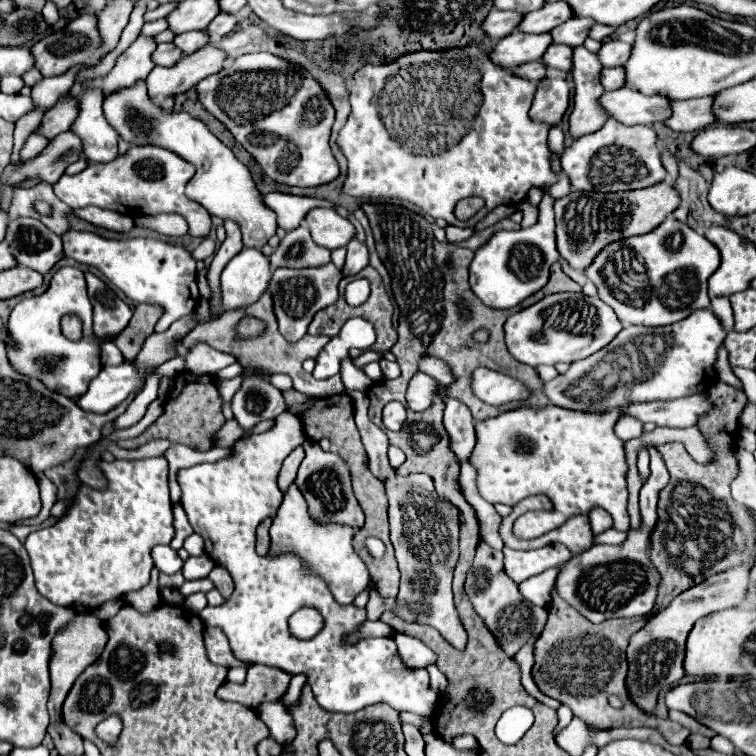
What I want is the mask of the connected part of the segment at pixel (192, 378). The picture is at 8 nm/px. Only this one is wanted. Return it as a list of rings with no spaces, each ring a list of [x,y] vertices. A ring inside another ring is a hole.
[[[180,372],[184,374],[184,380],[180,382],[180,388],[176,388],[164,402],[164,412],[162,416],[150,424],[144,434],[132,438],[132,440],[118,440],[120,448],[138,448],[150,440],[156,438],[166,438],[174,444],[186,444],[190,448],[198,448],[198,450],[210,450],[210,434],[216,432],[220,428],[220,424],[224,422],[224,414],[222,414],[222,400],[218,394],[218,388],[214,384],[212,376],[196,376],[192,372]]]

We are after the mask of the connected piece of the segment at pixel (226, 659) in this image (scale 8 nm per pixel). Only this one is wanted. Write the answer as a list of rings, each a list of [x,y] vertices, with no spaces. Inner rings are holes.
[[[206,628],[204,631],[204,644],[206,644],[206,654],[210,656],[210,660],[214,664],[222,664],[226,668],[234,668],[234,666],[248,668],[248,664],[242,664],[242,662],[234,660],[229,641],[221,629]]]

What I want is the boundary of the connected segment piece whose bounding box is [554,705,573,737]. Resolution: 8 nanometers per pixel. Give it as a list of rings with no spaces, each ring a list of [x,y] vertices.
[[[561,705],[557,710],[557,714],[559,721],[554,730],[555,737],[558,735],[558,732],[560,732],[560,730],[563,730],[563,728],[565,728],[571,722],[573,718],[571,710],[566,705]]]

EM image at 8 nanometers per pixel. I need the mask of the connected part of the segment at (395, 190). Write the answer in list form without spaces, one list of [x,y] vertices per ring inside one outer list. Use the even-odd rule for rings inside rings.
[[[480,44],[442,52],[418,50],[404,54],[390,64],[366,64],[354,74],[354,84],[350,86],[352,112],[338,134],[338,146],[348,158],[344,192],[356,198],[404,198],[418,204],[424,214],[442,218],[460,228],[474,226],[500,204],[518,206],[520,200],[528,196],[530,188],[554,184],[554,180],[558,180],[550,168],[548,128],[546,124],[534,124],[528,118],[534,92],[536,82],[494,64]],[[472,68],[480,74],[478,78],[472,76]],[[470,196],[480,196],[484,208],[470,220],[460,222],[454,216],[454,208],[458,200]]]

